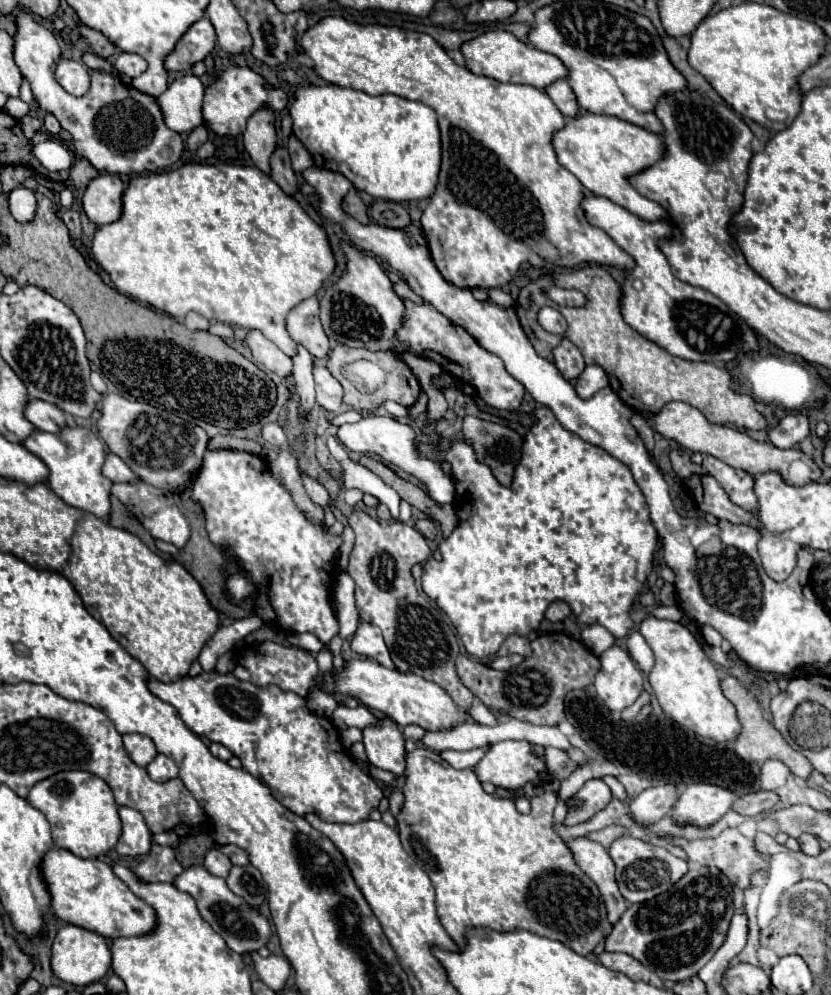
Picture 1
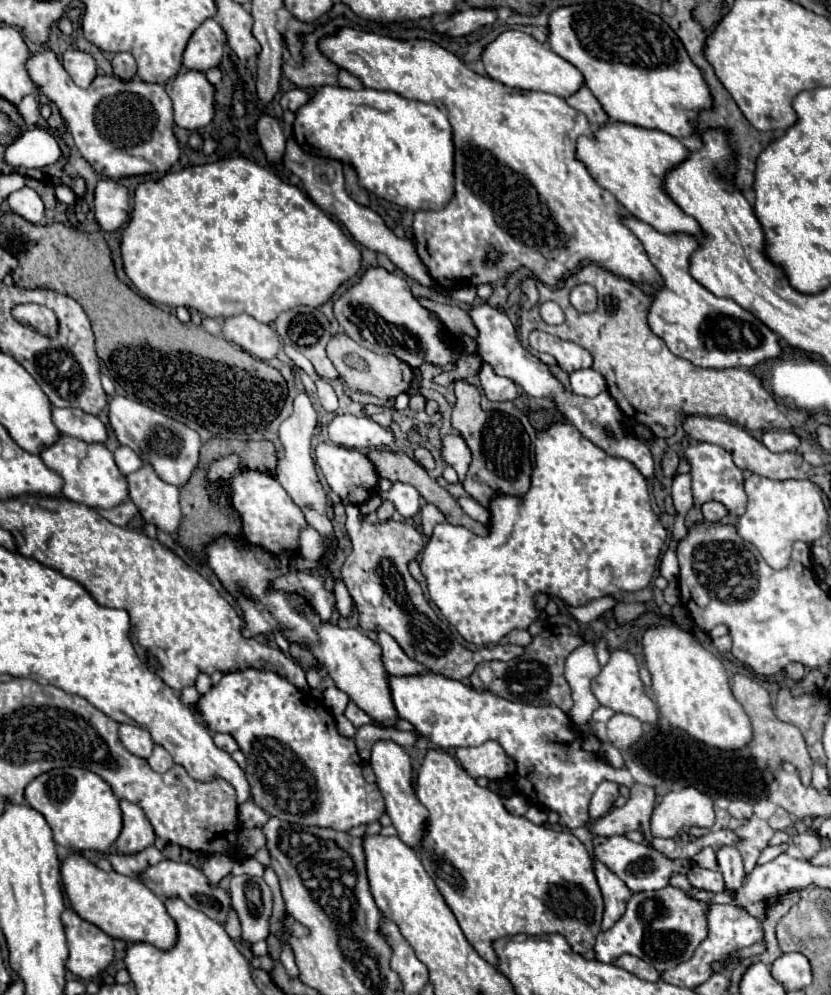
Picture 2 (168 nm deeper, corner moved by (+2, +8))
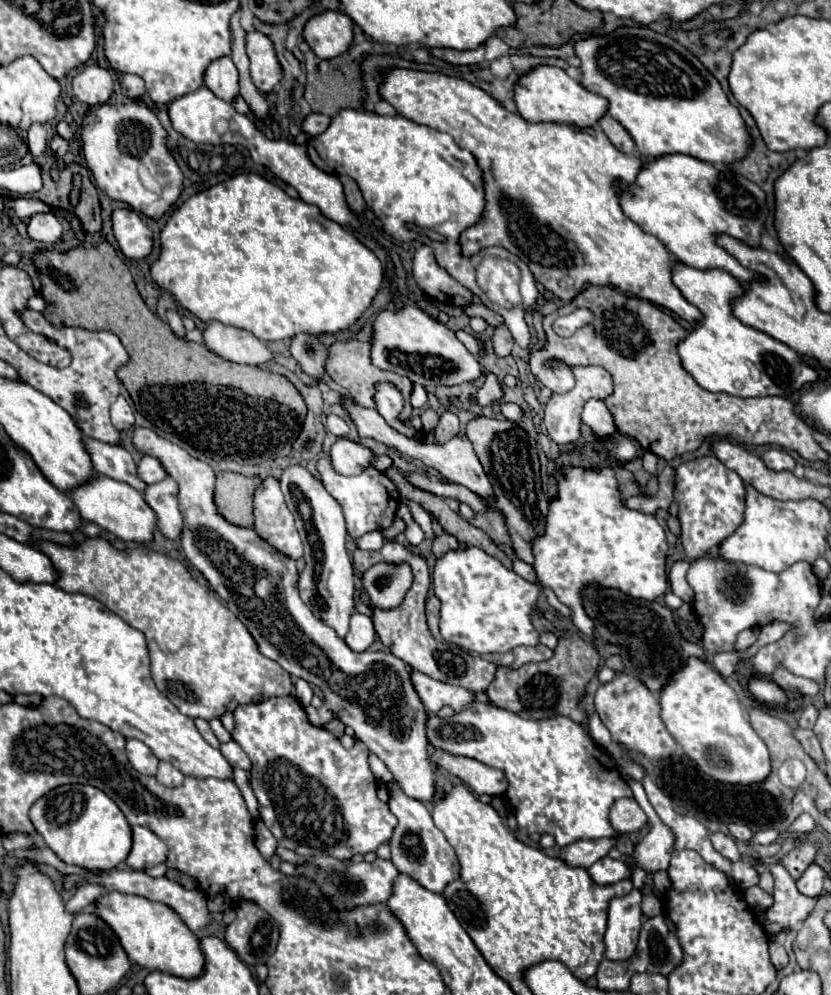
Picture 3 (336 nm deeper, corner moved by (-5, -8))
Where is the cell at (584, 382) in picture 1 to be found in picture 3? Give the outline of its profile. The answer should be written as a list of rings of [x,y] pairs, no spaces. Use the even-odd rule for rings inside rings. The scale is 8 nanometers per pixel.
[[[589,400],[583,408],[583,424],[587,424],[591,428],[591,432],[599,438],[611,436],[617,432],[613,418],[605,406],[605,402],[601,400]]]

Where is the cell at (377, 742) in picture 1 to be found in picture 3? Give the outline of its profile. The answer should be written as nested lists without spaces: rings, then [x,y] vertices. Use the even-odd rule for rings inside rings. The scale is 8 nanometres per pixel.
[[[395,790],[393,798],[389,800],[389,808],[399,820],[399,824],[393,832],[393,838],[389,842],[391,862],[395,864],[395,868],[401,874],[407,874],[409,878],[417,880],[423,888],[427,888],[435,894],[443,894],[445,886],[451,884],[453,880],[457,880],[457,876],[459,876],[459,864],[457,864],[457,856],[455,856],[451,844],[445,840],[443,832],[437,830],[431,814],[423,802],[409,798],[403,792]]]

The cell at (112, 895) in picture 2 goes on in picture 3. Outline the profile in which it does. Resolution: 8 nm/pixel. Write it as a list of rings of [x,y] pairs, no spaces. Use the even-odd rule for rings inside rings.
[[[111,892],[97,898],[97,914],[115,930],[129,960],[147,970],[159,970],[179,978],[197,978],[205,968],[205,956],[195,932],[169,906],[151,902],[143,896]]]

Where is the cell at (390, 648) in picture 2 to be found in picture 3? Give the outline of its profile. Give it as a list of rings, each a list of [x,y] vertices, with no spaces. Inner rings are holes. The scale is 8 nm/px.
[[[415,670],[411,674],[413,674],[413,684],[415,684],[417,694],[421,696],[425,708],[433,714],[437,714],[443,706],[451,706],[457,714],[475,702],[475,694],[461,686],[451,686],[451,684],[433,680],[433,678],[429,678],[421,672],[415,672]]]

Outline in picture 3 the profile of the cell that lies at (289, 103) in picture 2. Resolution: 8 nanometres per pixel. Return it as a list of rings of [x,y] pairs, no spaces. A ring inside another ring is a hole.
[[[309,114],[303,122],[303,130],[309,134],[309,136],[317,136],[321,132],[325,132],[325,128],[329,128],[331,124],[331,118],[325,116],[325,114]]]

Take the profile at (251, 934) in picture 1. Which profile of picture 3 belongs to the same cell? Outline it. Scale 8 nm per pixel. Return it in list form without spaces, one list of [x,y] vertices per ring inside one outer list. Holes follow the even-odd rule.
[[[115,868],[111,872],[99,872],[99,874],[89,872],[89,874],[65,874],[63,876],[63,888],[65,890],[73,890],[73,888],[79,888],[79,886],[85,886],[85,884],[99,884],[107,892],[115,890],[115,892],[123,892],[123,894],[137,894],[137,896],[143,896],[143,898],[153,900],[153,902],[163,902],[169,908],[173,908],[181,916],[181,920],[195,932],[211,922],[209,910],[207,910],[207,898],[205,898],[203,892],[185,890],[183,886],[179,886],[177,882],[171,882],[167,878],[151,878],[143,870],[129,870],[129,868],[127,870],[117,870]]]

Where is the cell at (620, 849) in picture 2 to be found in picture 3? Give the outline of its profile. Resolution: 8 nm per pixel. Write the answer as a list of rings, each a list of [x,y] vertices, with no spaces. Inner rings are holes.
[[[609,856],[597,860],[587,872],[589,872],[591,880],[601,886],[609,886],[609,884],[615,884],[615,882],[631,876],[631,872],[623,860],[613,860]]]

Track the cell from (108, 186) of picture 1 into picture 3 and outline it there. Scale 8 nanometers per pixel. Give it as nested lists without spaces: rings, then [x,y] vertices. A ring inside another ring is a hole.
[[[119,208],[111,216],[113,232],[121,252],[131,260],[149,258],[153,250],[153,234],[135,210]]]

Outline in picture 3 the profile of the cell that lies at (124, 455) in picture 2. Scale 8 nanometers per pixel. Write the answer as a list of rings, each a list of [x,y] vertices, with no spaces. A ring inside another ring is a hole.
[[[143,456],[137,466],[137,474],[145,484],[155,484],[155,482],[161,482],[163,478],[167,478],[165,466],[155,456]]]

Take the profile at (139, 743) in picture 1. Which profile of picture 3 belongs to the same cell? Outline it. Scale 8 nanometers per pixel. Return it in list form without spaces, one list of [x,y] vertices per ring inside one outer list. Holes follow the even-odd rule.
[[[127,740],[127,760],[131,762],[131,766],[147,776],[155,776],[157,774],[157,764],[159,760],[155,758],[155,754],[139,740]]]

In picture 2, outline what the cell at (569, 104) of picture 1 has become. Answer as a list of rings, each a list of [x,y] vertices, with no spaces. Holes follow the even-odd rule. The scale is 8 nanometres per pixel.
[[[582,86],[578,92],[574,92],[572,96],[568,96],[566,102],[568,102],[568,106],[572,106],[572,108],[580,110],[582,114],[586,114],[586,118],[590,120],[592,126],[600,126],[600,124],[608,122],[608,116],[602,110],[600,102],[592,96],[592,92],[586,86]]]

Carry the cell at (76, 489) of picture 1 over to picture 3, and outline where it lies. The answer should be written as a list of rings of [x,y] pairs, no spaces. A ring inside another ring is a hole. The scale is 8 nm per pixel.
[[[97,476],[95,480],[71,490],[69,494],[75,506],[79,508],[83,520],[99,524],[101,528],[109,530],[111,534],[115,534],[117,538],[125,542],[137,542],[137,544],[153,542],[153,534],[157,528],[157,516],[153,508],[149,508],[149,504],[145,502],[145,496],[133,486],[117,482],[107,476]]]

